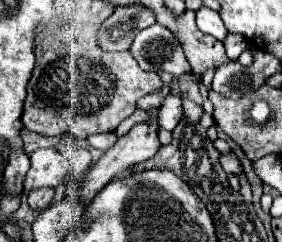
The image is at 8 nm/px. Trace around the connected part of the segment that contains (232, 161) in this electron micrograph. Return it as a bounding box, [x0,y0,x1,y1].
[219,150,243,176]

